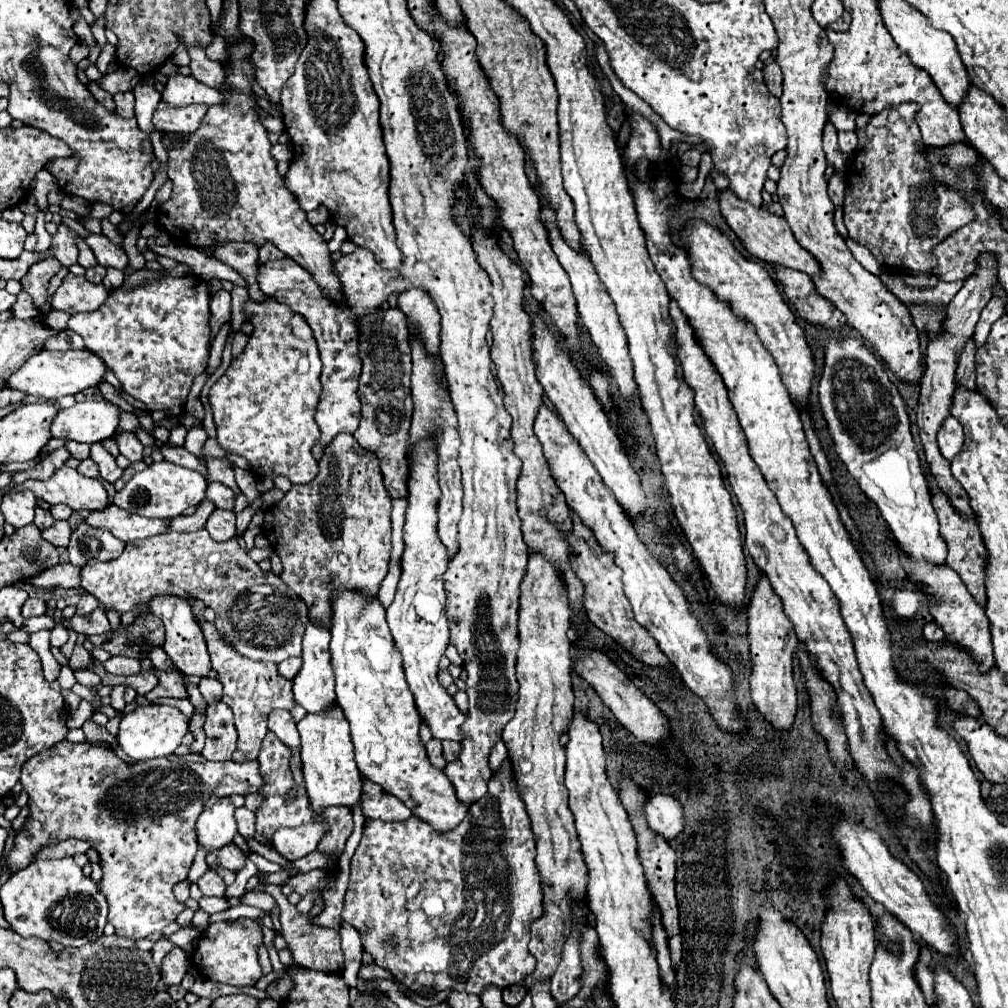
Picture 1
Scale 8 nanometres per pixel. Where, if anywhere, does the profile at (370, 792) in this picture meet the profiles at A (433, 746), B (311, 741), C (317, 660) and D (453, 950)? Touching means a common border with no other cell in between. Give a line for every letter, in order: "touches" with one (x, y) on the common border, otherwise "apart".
A: apart
B: touches (361, 790)
C: apart
D: touches (388, 821)

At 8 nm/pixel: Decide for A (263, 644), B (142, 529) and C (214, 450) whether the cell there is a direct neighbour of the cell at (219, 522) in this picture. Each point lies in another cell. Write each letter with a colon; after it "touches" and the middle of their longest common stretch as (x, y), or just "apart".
A: touches (216, 540)
B: apart
C: apart

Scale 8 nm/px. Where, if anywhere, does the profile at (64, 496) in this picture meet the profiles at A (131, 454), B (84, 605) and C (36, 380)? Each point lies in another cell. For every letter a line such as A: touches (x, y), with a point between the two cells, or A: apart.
A: apart
B: apart
C: apart

